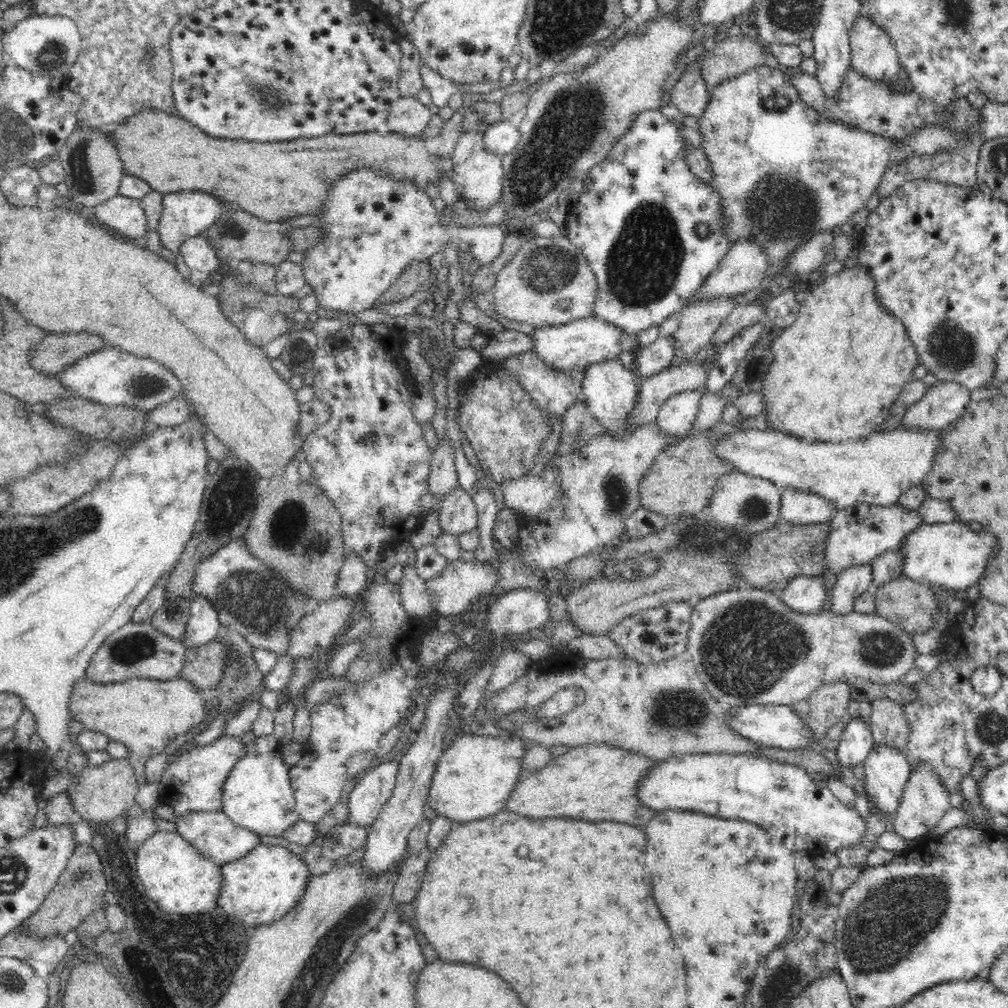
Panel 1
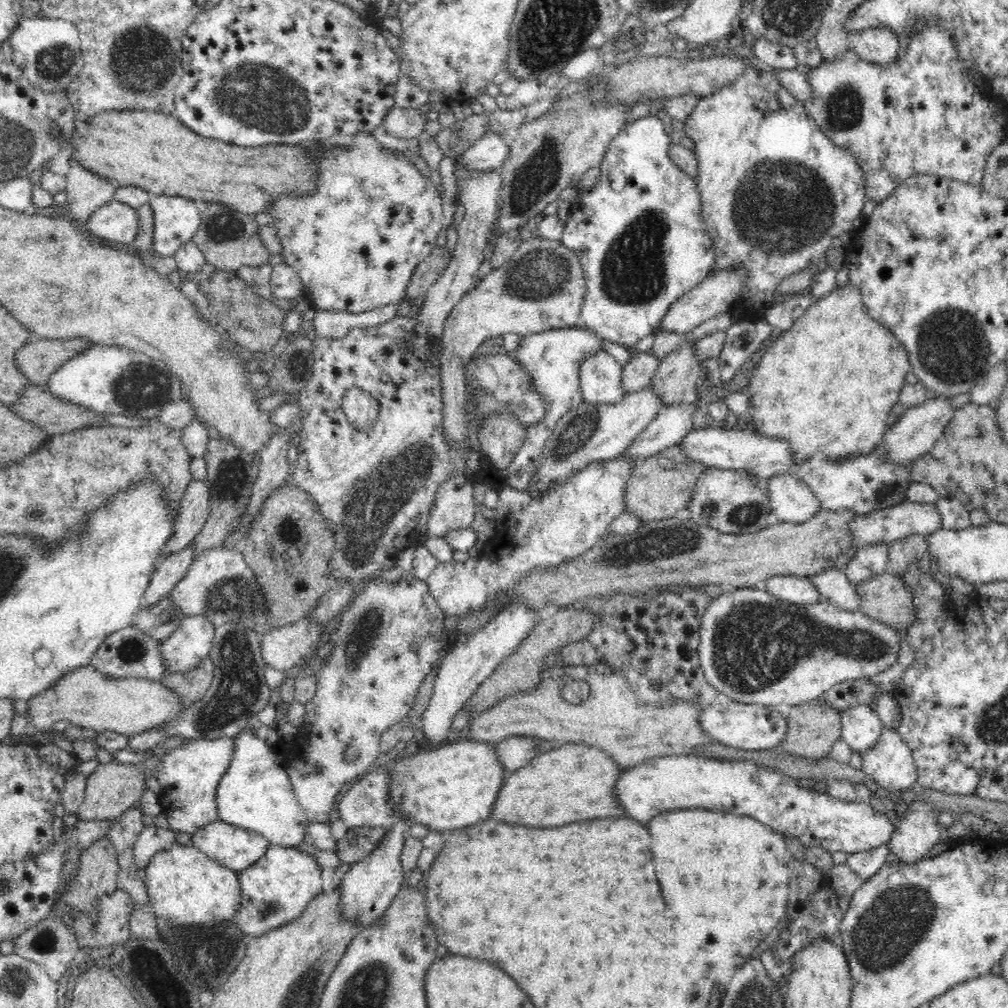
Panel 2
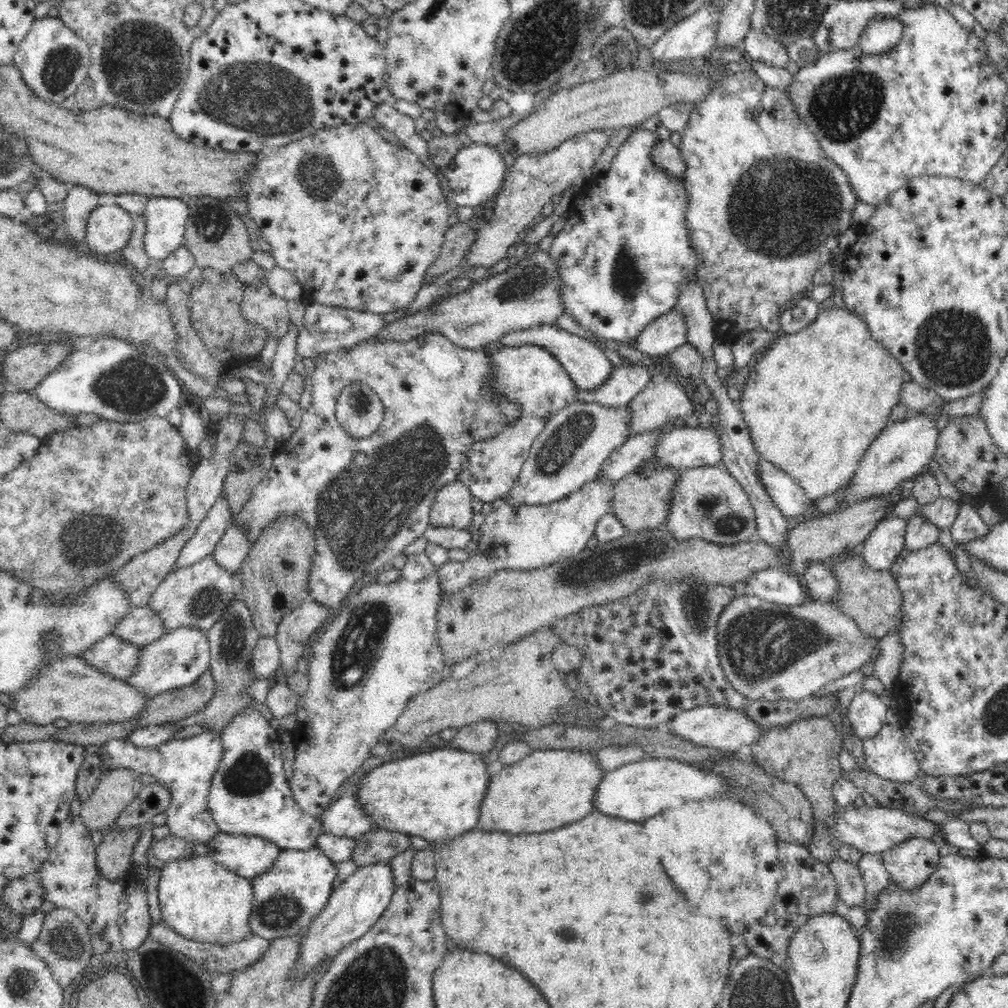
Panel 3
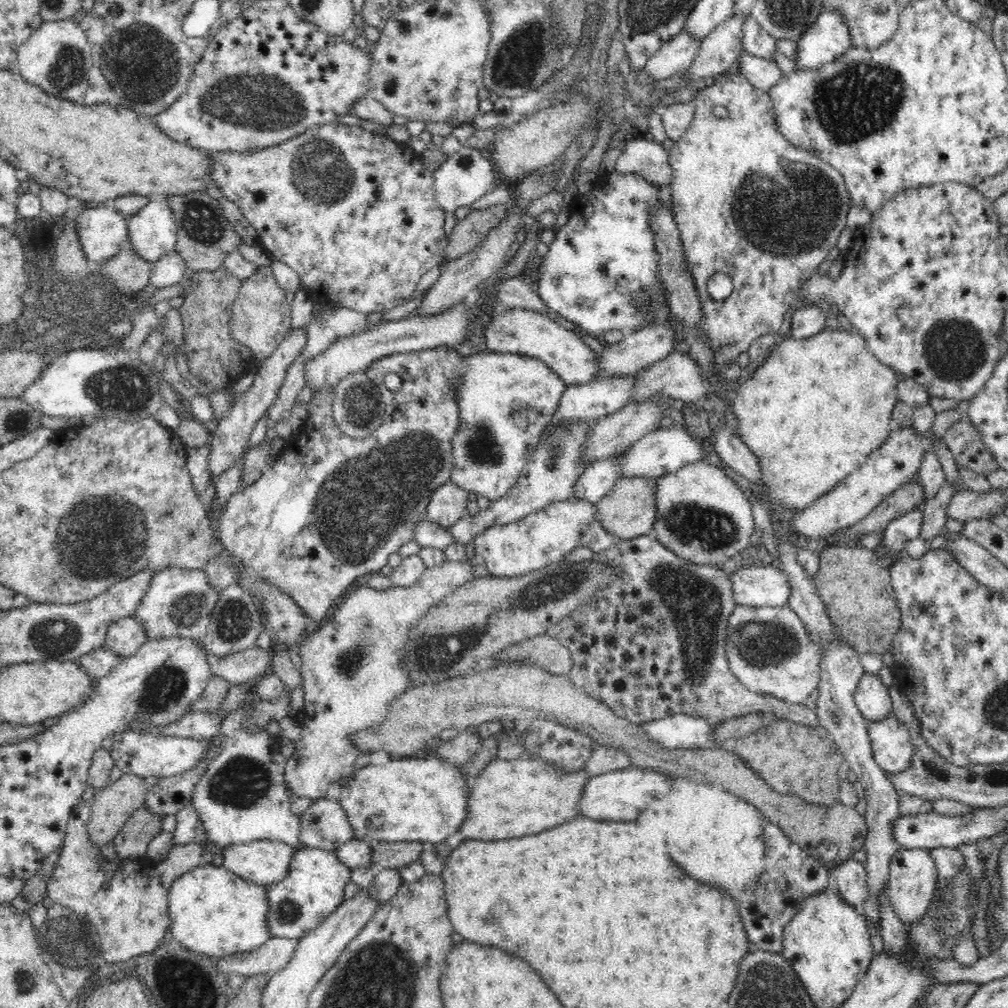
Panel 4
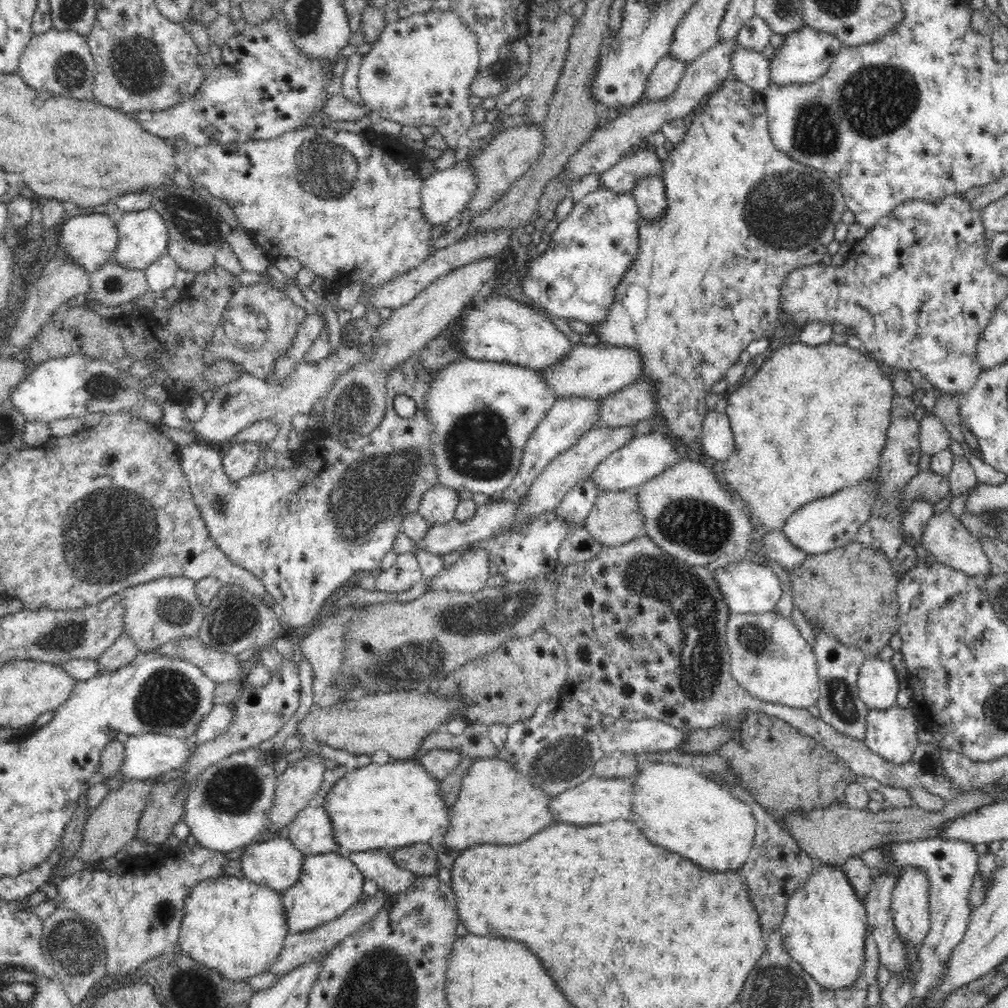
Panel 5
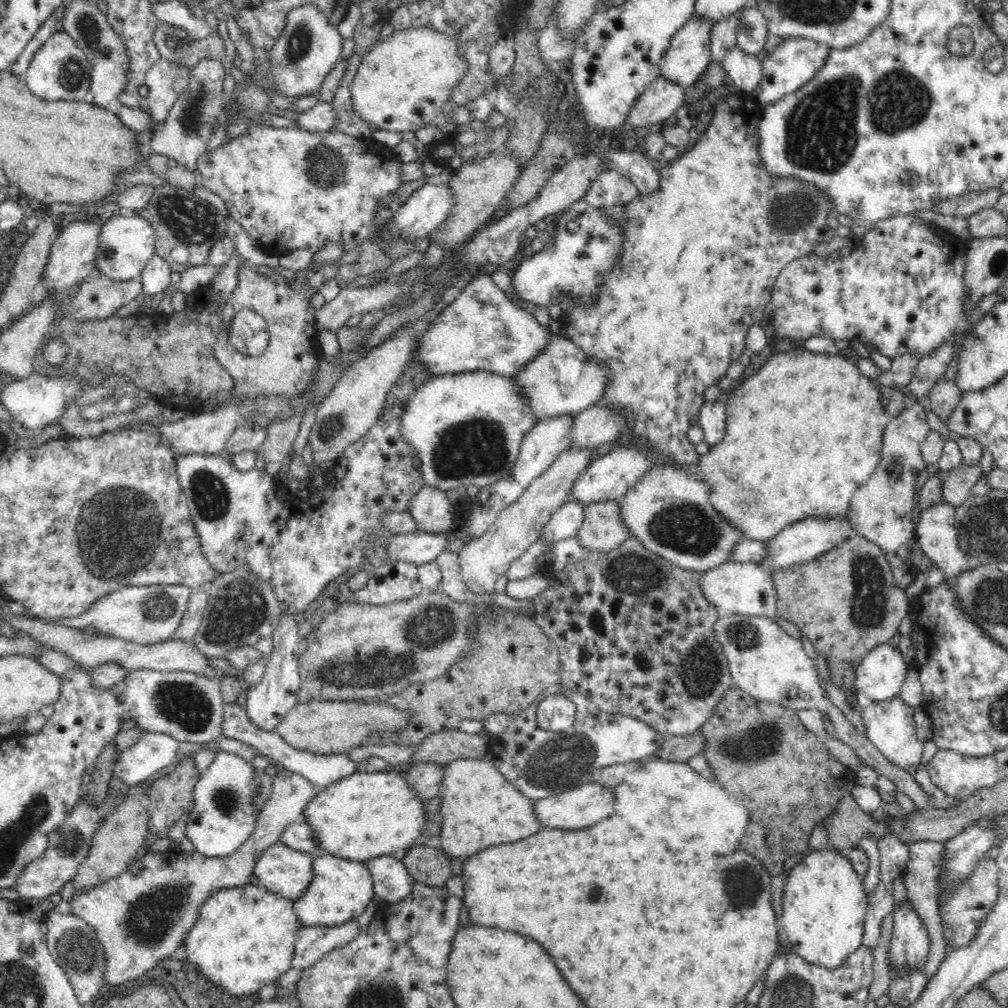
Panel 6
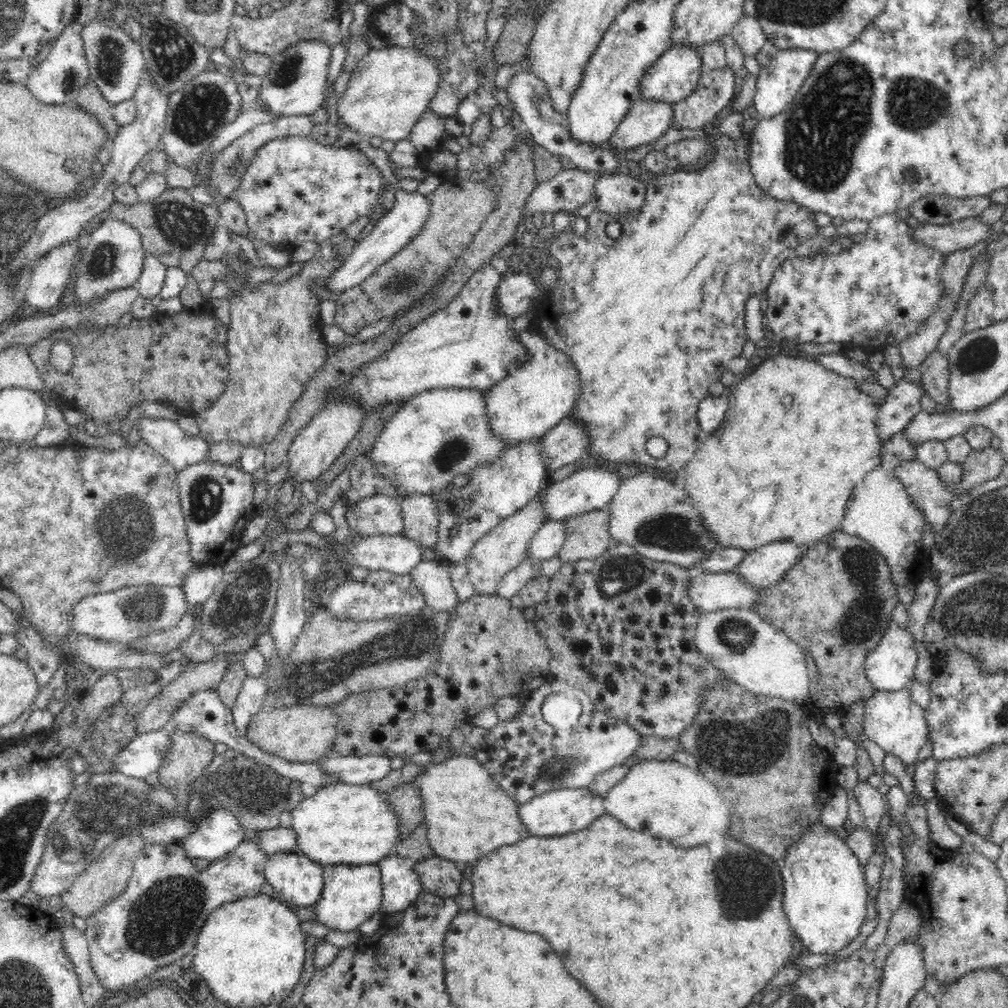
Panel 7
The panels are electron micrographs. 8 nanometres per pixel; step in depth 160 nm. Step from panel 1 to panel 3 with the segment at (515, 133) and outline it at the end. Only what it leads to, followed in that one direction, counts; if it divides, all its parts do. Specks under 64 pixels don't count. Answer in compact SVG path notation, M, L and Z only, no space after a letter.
M472 143L468 148L463 147L448 165L438 169L437 176L444 196L458 206L491 204L506 176L507 168L502 156L501 147L490 144Z

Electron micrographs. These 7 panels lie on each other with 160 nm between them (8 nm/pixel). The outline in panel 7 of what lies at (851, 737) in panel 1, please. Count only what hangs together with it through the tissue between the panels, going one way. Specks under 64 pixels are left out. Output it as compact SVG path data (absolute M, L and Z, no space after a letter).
M892 621L884 636L878 644L870 651L865 660L865 673L874 690L886 690L896 692L911 686L914 680L914 670L916 670L916 642L907 628L900 628L896 622Z

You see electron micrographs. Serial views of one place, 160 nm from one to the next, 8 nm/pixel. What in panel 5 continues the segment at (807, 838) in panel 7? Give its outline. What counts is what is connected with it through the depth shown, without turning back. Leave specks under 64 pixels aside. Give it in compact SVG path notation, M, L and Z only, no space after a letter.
M816 863L812 876L788 900L779 931L790 957L819 987L836 991L852 987L865 966L866 926L863 900L857 897L843 869Z

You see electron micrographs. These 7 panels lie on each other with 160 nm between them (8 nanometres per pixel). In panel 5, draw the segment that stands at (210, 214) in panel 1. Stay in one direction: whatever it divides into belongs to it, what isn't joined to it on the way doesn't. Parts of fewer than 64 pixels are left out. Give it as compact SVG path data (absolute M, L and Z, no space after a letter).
M152 207L125 213L117 222L116 229L118 229L118 244L111 260L125 267L146 270L168 250L168 225L162 215Z

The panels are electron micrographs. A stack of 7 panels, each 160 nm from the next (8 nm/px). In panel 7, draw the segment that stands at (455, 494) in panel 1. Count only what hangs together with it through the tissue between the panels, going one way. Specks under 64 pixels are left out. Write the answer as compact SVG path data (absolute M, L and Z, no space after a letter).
M412 494L401 501L404 528L402 534L420 544L423 551L438 543L439 513L433 495Z

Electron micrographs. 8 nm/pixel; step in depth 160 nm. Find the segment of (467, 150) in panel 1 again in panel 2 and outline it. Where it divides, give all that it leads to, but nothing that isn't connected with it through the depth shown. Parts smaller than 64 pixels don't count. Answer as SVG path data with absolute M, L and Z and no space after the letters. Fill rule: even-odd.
M460 157L454 163L456 198L464 206L465 213L458 226L453 258L438 281L423 296L423 306L412 316L397 316L394 320L365 329L354 327L342 338L317 336L312 341L312 378L295 396L300 409L298 416L302 417L300 445L297 448L297 461L289 464L289 477L284 483L310 494L325 524L334 531L335 550L328 574L331 582L352 581L359 587L368 579L378 576L402 550L418 544L427 530L438 488L449 478L463 474L467 459L465 454L472 451L467 438L462 446L449 444L445 438L439 356L443 349L446 319L464 294L474 286L478 268L484 262L487 240L499 220L503 178L500 170L470 171L460 163ZM352 388L370 393L379 402L378 418L374 426L365 431L356 429L342 409L342 398L346 390Z

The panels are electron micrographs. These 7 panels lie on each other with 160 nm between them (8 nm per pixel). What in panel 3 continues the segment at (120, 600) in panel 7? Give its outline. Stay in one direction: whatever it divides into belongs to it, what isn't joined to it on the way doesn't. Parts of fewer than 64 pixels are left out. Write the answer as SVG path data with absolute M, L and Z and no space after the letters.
M212 553L192 566L170 572L154 591L148 605L162 618L166 632L184 627L207 632L222 618L226 608L241 597L234 590L238 577L239 572L232 573L218 565Z

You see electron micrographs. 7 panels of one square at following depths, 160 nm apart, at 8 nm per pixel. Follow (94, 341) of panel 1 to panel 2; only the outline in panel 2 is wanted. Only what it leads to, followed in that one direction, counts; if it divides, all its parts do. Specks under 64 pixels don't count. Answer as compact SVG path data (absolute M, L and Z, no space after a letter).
M84 337L73 339L33 338L16 352L16 367L32 385L46 387L52 374L93 342Z

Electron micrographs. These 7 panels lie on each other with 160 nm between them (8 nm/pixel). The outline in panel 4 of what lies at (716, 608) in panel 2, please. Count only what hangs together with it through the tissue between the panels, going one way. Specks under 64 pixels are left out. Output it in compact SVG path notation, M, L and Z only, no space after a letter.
M738 605L727 626L726 654L731 671L748 689L788 704L802 705L821 680L822 649L789 605Z

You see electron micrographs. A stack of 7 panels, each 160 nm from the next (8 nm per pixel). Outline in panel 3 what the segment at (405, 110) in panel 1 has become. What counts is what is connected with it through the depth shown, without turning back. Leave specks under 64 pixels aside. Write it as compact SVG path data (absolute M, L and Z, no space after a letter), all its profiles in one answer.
M392 102L378 104L374 108L374 116L382 127L394 132L398 139L404 143L406 149L417 154L426 168L434 173L438 172L439 168L430 161L427 141L417 134L416 124L412 117L398 112L398 109L393 107Z

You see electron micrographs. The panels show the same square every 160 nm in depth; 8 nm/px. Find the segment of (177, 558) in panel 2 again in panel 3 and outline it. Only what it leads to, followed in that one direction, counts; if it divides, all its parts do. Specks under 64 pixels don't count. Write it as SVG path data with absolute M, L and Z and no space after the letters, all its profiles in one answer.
M220 496L206 519L196 529L194 536L184 546L178 560L173 564L171 572L186 568L186 566L192 566L192 564L196 564L196 562L200 562L206 556L214 553L216 544L220 542L222 535L233 520L228 501Z

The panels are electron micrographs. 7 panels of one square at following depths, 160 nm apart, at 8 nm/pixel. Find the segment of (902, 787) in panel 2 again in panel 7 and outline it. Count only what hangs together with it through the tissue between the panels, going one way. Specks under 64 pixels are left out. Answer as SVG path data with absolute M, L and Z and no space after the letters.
M908 688L896 692L878 690L872 697L865 700L863 730L867 738L876 742L886 753L898 757L904 765L915 765L920 749L926 744L930 729L925 711L912 700Z

